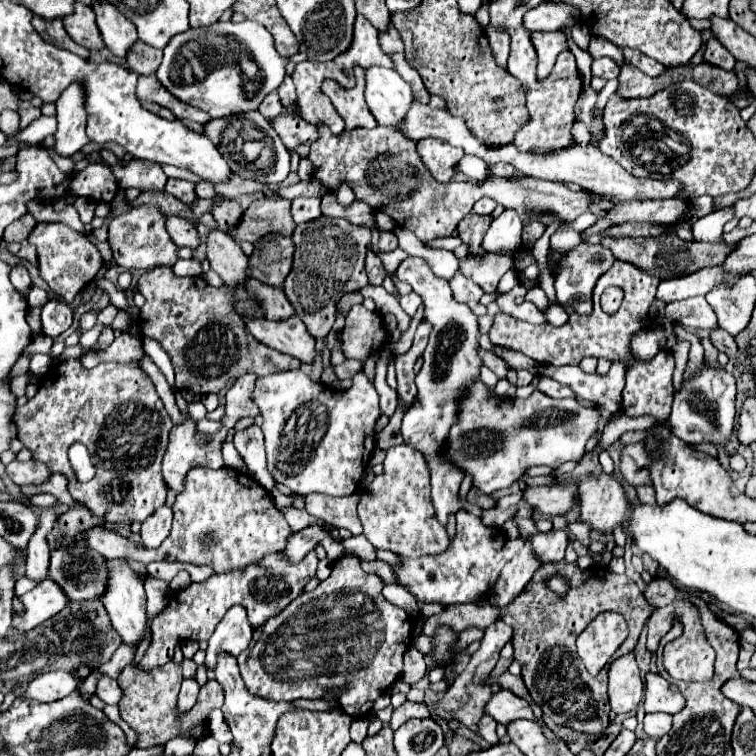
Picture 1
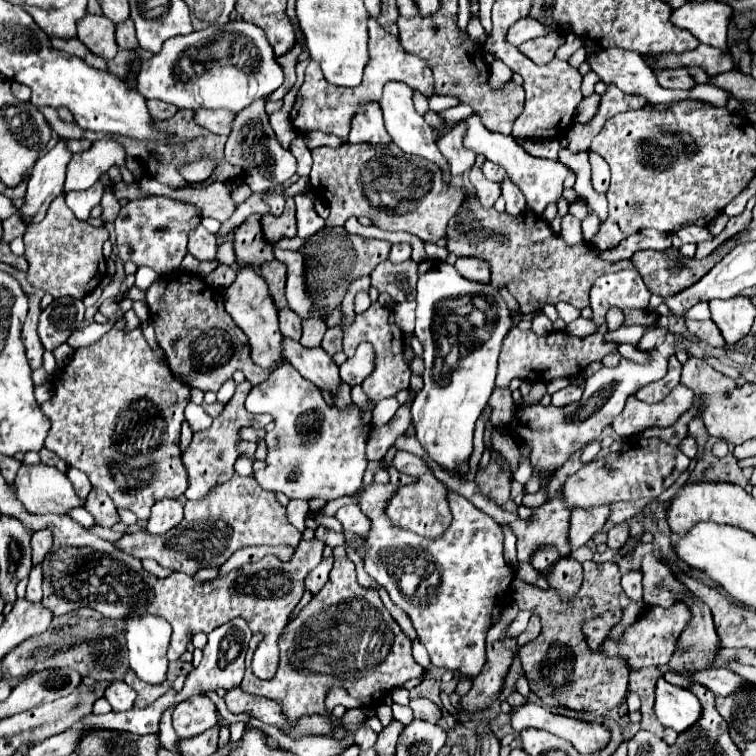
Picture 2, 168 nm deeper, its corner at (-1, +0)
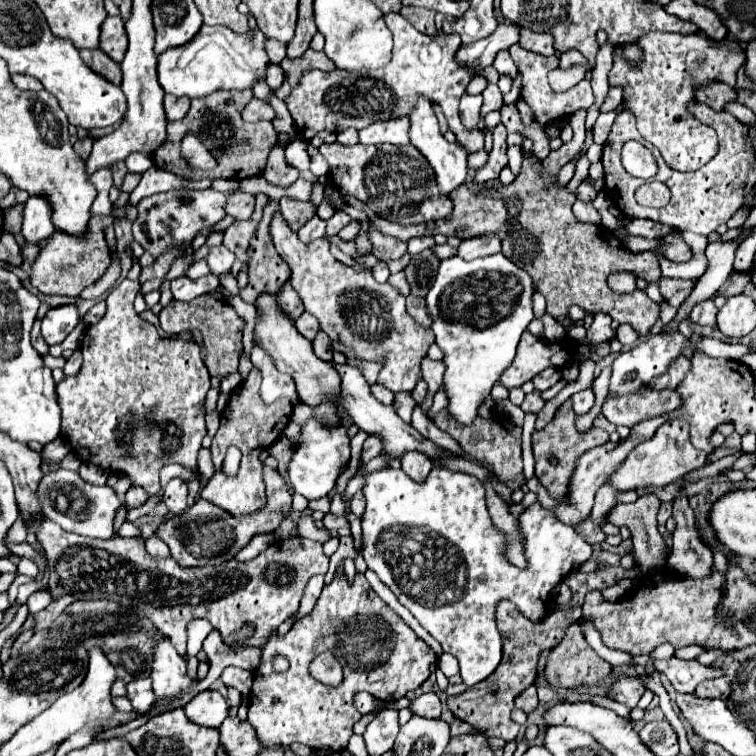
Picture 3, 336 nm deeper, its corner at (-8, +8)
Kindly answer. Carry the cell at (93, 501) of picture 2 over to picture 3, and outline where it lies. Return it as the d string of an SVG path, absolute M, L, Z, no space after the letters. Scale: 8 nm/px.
M130 487L126 493L126 503L128 503L128 511L142 507L148 501L148 495L142 491L142 487Z

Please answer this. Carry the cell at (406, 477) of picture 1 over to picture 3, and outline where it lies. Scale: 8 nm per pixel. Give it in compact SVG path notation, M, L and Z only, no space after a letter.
M410 451L402 457L402 471L406 471L406 475L410 475L414 481L424 481L430 469L432 469L430 459L420 451Z

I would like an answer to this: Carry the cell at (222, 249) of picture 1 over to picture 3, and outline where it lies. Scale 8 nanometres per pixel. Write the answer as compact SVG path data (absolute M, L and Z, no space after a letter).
M272 293L258 295L254 307L256 307L254 343L270 355L270 359L278 371L288 373L296 381L300 399L310 407L318 405L318 401L322 401L322 399L334 401L334 391L338 391L338 375L336 375L334 367L330 367L330 363L326 363L314 355L310 341L302 333L298 333L298 329L294 327L294 321L282 313L276 295L272 295Z

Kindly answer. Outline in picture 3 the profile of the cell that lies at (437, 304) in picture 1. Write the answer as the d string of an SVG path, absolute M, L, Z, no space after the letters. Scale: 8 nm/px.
M454 255L450 259L442 259L436 281L426 295L426 309L432 319L432 331L436 337L436 345L444 351L444 383L442 389L448 397L448 413L454 417L458 425L472 425L478 417L478 407L490 395L494 383L500 375L510 367L516 355L516 345L520 335L526 331L528 323L534 319L532 313L532 297L534 285L530 275L510 263L504 255L490 255L474 261L464 261L462 257Z

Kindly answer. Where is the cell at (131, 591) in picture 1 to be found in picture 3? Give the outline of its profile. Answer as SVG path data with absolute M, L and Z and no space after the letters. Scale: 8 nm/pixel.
M166 635L154 639L152 651L152 683L156 697L172 697L190 685L186 675L186 659L178 655Z

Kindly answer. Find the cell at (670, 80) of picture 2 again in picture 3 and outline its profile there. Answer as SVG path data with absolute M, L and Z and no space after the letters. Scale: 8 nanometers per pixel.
M714 81L714 85L708 83L706 87L700 85L700 87L694 91L694 95L696 95L698 101L702 101L702 103L706 103L706 105L718 109L718 111L722 111L724 103L728 103L728 101L736 101L736 93L734 93L734 89L728 87L726 83L718 83L718 81Z

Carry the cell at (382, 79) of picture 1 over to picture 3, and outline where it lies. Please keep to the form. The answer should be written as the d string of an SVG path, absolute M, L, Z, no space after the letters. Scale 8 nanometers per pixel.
M418 97L410 115L410 143L422 153L426 155L426 159L430 161L430 165L434 167L436 173L436 181L438 181L438 189L442 191L442 195L452 193L456 187L460 187L466 179L466 151L462 151L462 147L458 147L456 143L448 143L444 139L444 135L438 129L438 119L432 111L432 105L426 97Z

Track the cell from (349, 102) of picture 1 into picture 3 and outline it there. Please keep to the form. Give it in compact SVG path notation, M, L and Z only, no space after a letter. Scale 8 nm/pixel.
M406 117L388 119L388 121L374 121L368 127L360 129L360 141L364 145L380 145L380 143L392 143L392 145L408 145L408 127L410 121Z

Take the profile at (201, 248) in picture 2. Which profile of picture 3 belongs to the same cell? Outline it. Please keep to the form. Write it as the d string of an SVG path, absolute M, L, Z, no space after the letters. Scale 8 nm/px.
M224 245L210 247L208 257L206 257L206 261L208 261L208 265L210 265L210 271L212 271L216 277L218 277L220 273L224 273L224 271L230 271L234 259L236 259L234 253L232 253L230 249L226 249Z

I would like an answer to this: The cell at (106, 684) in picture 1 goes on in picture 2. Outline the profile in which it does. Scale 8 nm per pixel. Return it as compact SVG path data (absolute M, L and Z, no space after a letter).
M123 681L111 683L105 689L105 699L111 703L113 711L127 711L127 709L131 709L135 705L135 697L137 697L137 693Z

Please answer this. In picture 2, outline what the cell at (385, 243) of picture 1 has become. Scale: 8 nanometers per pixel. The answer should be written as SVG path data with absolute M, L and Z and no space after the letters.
M395 243L391 247L391 255L389 255L389 261L393 263L403 263L411 257L411 245L409 243Z

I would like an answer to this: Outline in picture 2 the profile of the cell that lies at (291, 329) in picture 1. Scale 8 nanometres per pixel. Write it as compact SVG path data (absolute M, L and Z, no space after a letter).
M293 339L283 341L283 353L287 355L287 361L307 379L311 381L319 391L327 391L331 397L337 395L341 377L339 367L333 363L333 359L321 349L305 349L301 343Z

